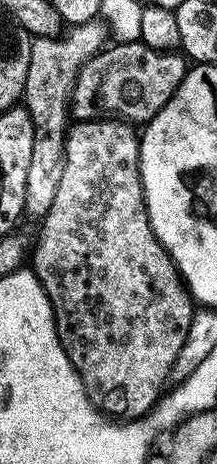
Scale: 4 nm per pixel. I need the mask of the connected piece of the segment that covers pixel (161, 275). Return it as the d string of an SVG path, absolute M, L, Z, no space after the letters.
M56 197L53 199L53 207L41 221L43 230L39 233L39 241L37 237L33 245L33 261L35 257L33 272L35 278L41 283L41 287L47 292L47 297L51 300L51 309L55 312L55 329L59 332L59 342L63 345L67 358L71 360L72 367L79 372L79 377L82 379L87 392L87 398L91 400L96 409L110 415L112 418L138 419L144 416L147 410L152 408L155 402L160 399L165 386L168 384L173 359L177 359L177 351L181 351L181 343L185 343L185 335L189 331L189 323L193 312L191 294L188 293L183 278L180 277L178 269L172 263L171 256L164 251L163 245L157 239L148 218L139 221L139 251L125 253L125 247L123 247L123 253L117 253L117 251L107 251L107 249L111 249L107 243L103 245L103 241L101 241L97 245L95 237L89 237L83 231L79 231L81 223L79 223L77 215L83 215L83 211L79 211L79 207L75 207L75 209L77 209L77 213L73 217L73 211L71 211L71 207L67 207L67 203L63 203L61 199L56 199Z

